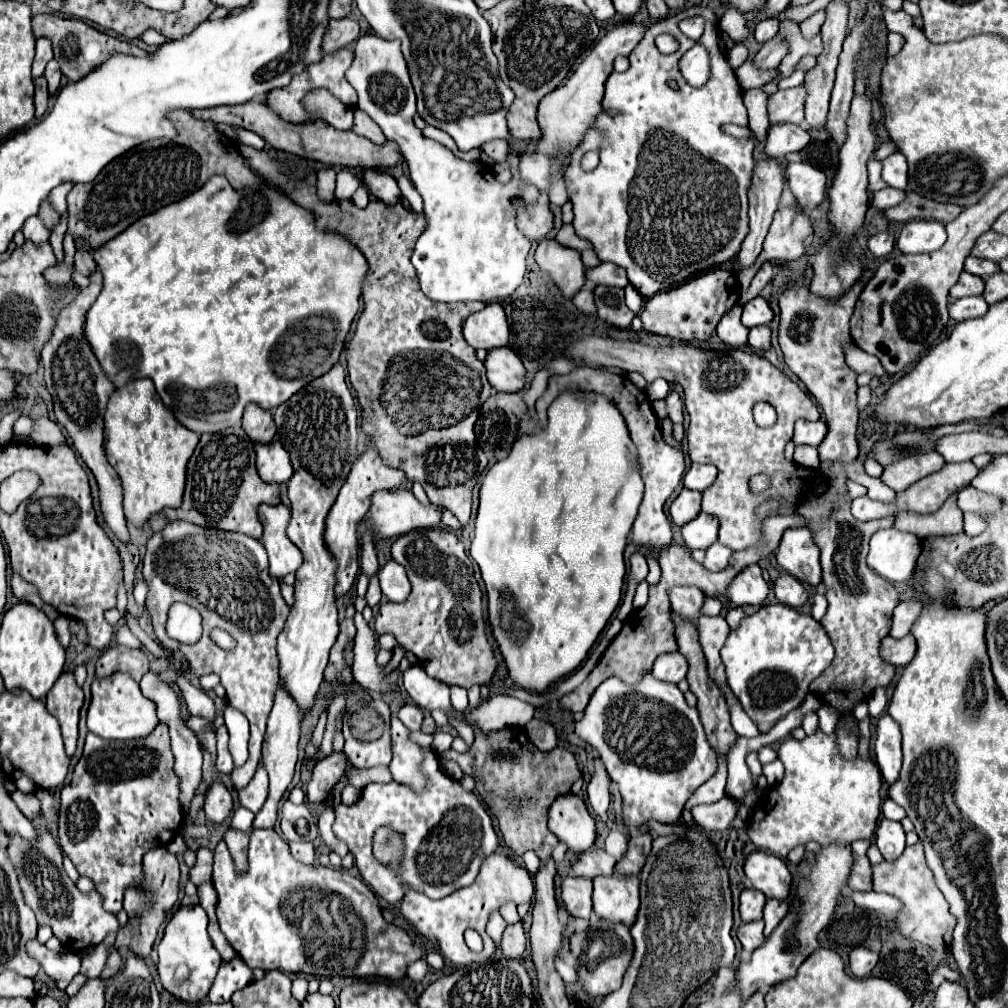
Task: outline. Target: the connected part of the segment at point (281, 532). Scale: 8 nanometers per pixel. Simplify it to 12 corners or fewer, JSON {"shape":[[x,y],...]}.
{"shape":[[260,505],[262,545],[270,575],[282,579],[302,565],[302,553],[288,541],[290,511]]}

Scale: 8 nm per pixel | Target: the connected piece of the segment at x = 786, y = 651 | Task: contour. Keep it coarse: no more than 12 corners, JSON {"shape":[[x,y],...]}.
{"shape":[[762,605],[722,647],[728,685],[768,733],[834,647],[812,615]]}

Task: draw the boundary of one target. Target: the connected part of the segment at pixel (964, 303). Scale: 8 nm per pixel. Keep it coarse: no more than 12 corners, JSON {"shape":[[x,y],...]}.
{"shape":[[962,297],[950,305],[956,321],[982,317],[984,297]]}

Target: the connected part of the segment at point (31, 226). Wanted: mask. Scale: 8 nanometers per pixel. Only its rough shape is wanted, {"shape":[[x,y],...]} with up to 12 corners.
{"shape":[[38,217],[24,223],[22,233],[34,245],[50,237]]}

